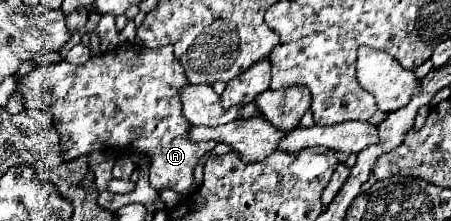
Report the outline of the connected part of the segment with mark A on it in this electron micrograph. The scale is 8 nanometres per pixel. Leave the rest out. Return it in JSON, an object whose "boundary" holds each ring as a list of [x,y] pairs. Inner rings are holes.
{"boundary":[[[131,45],[127,49],[113,49],[101,53],[99,57],[89,59],[83,65],[71,65],[67,61],[53,63],[47,67],[37,67],[29,75],[17,79],[17,89],[23,97],[25,109],[43,109],[53,115],[55,129],[61,135],[61,155],[71,161],[81,155],[89,155],[93,151],[105,153],[147,153],[151,155],[151,187],[173,189],[177,193],[185,193],[193,183],[193,171],[201,157],[209,153],[217,143],[203,141],[193,143],[187,137],[187,119],[181,113],[181,99],[177,95],[179,89],[187,85],[187,77],[183,67],[173,55],[171,45],[163,45],[157,49],[147,49],[141,45]]]}

